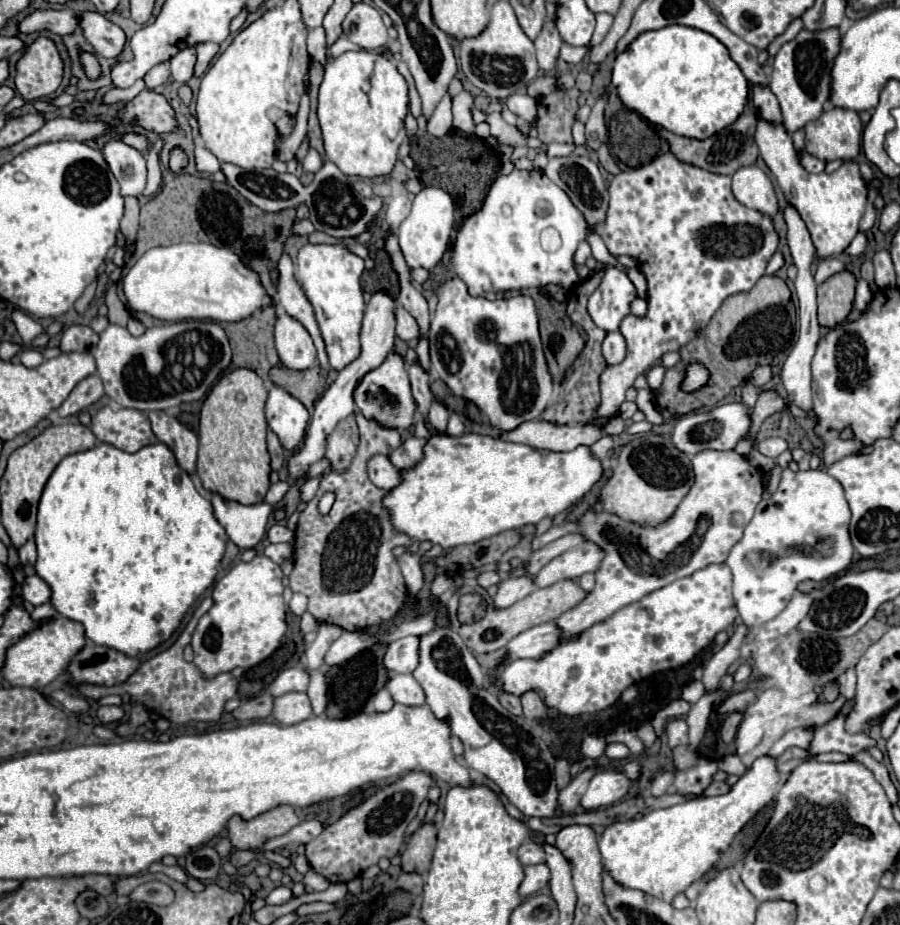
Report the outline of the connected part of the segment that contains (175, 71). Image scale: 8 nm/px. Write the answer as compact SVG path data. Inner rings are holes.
M187 47L179 51L175 57L171 57L171 77L179 83L187 83L193 77L195 69L195 47Z

